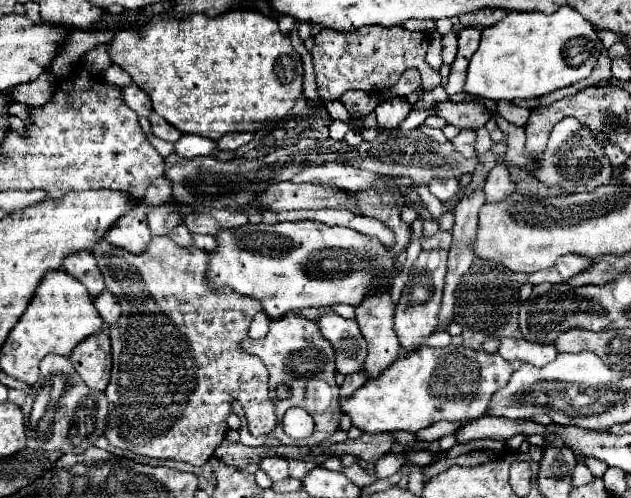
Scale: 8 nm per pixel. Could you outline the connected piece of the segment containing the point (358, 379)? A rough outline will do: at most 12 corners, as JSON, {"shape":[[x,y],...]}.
{"shape":[[365,371],[347,375],[339,401],[353,395],[367,381]]}

